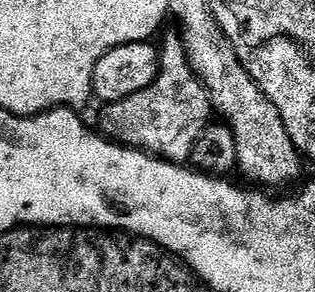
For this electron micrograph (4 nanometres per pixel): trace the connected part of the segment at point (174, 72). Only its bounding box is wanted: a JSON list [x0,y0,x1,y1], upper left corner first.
[98,33,210,164]

